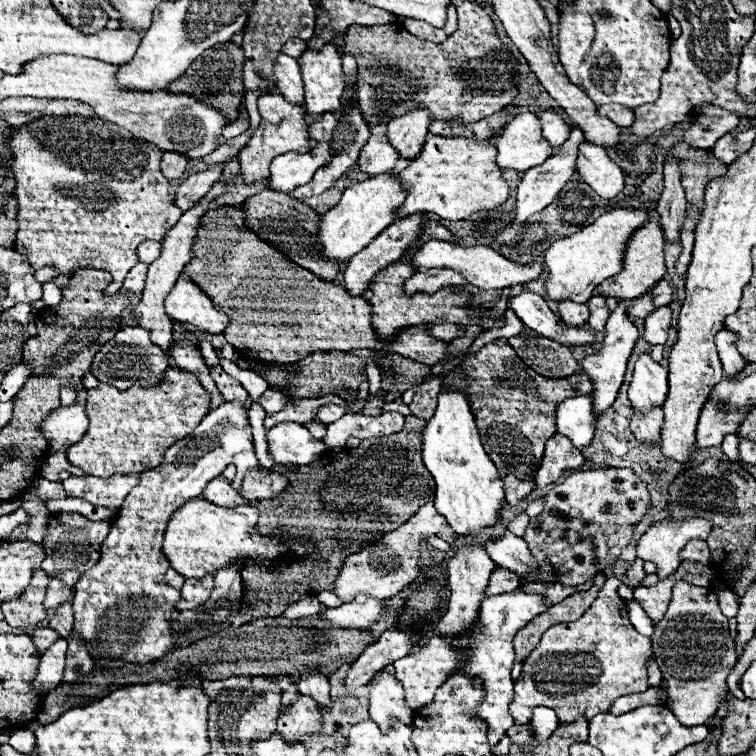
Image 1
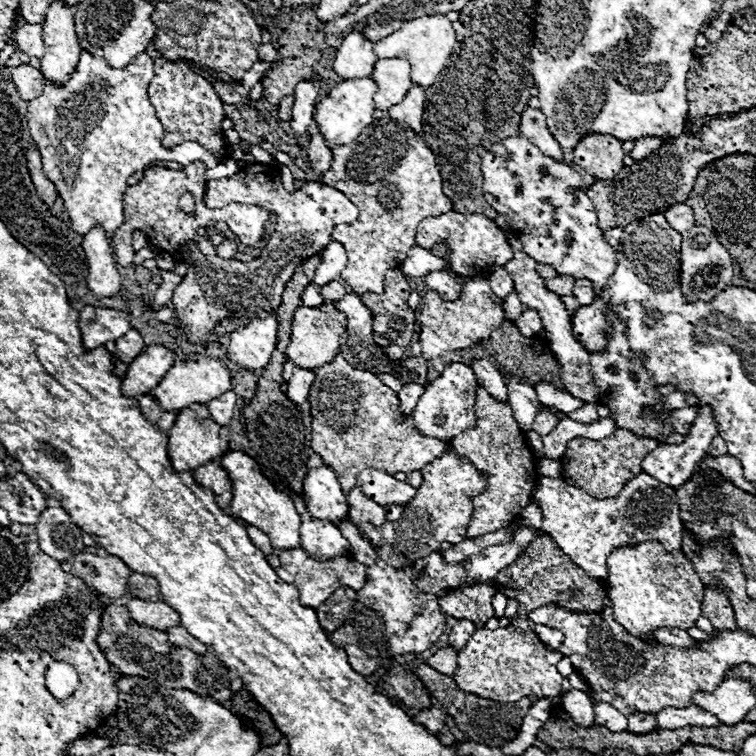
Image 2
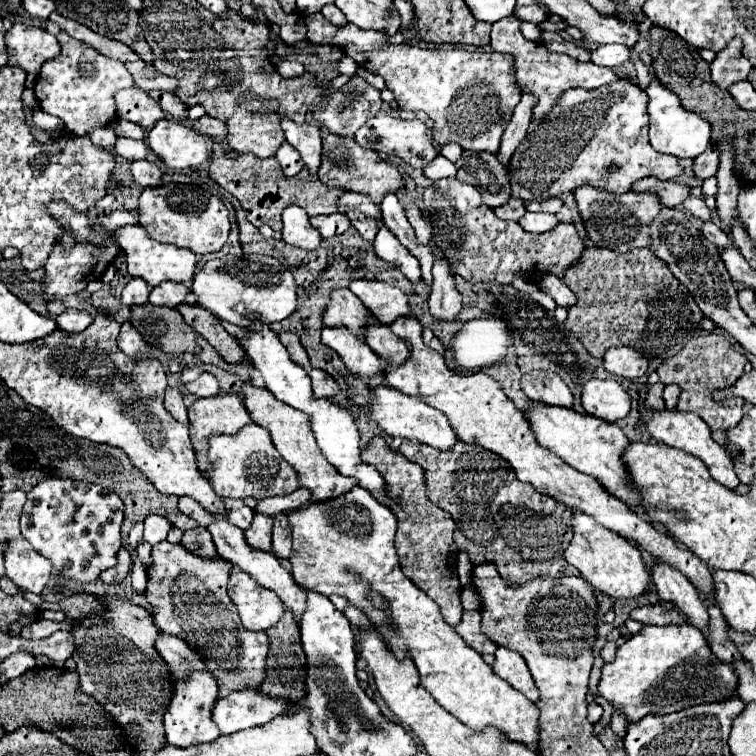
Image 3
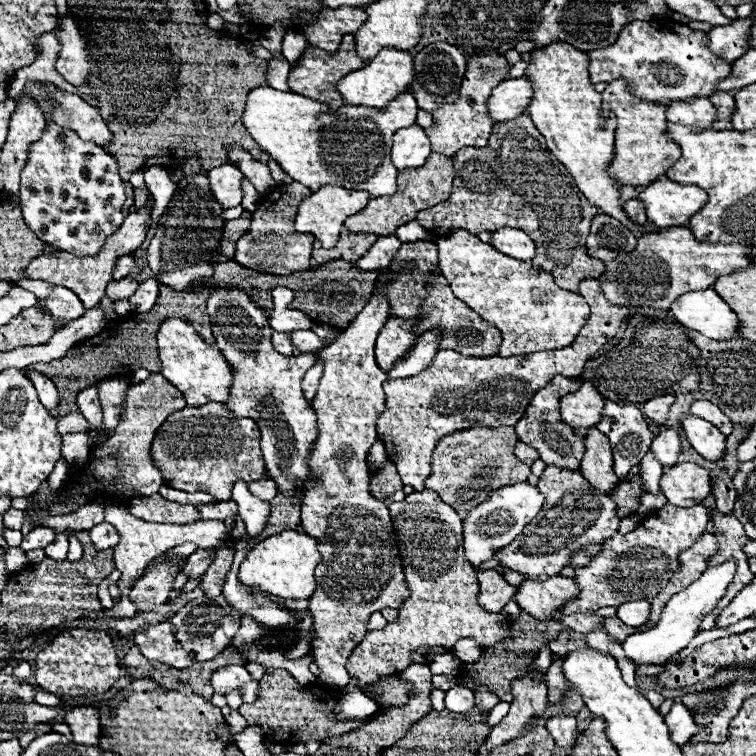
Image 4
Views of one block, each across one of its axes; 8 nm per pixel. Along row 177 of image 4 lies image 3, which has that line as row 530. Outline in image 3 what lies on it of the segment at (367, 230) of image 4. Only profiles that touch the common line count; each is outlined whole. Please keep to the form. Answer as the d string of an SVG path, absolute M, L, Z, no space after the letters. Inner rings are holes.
M374 436L362 448L362 460L376 466L376 470L386 480L388 496L400 504L396 510L396 516L398 516L396 552L400 556L402 572L440 606L442 616L450 626L458 626L462 620L464 608L460 602L462 586L456 574L458 548L452 540L454 526L456 526L452 516L442 508L438 508L434 502L430 502L430 498L426 496L428 488L424 482L424 470L408 462L408 458L404 458L398 450L392 450L382 436Z

